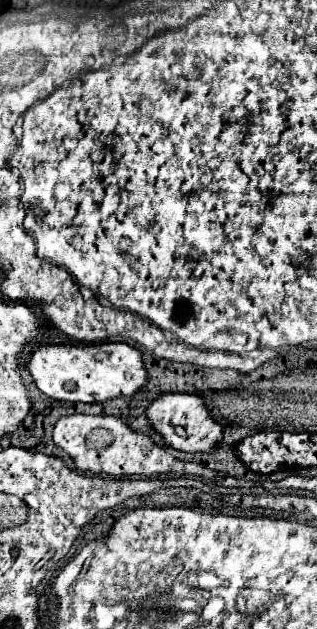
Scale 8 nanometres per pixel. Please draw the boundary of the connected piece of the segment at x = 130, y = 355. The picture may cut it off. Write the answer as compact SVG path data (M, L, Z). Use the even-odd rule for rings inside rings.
M122 342L86 344L86 346L40 346L28 362L28 370L34 376L36 386L54 400L64 402L106 402L120 396L132 396L144 388L148 370L142 354Z

